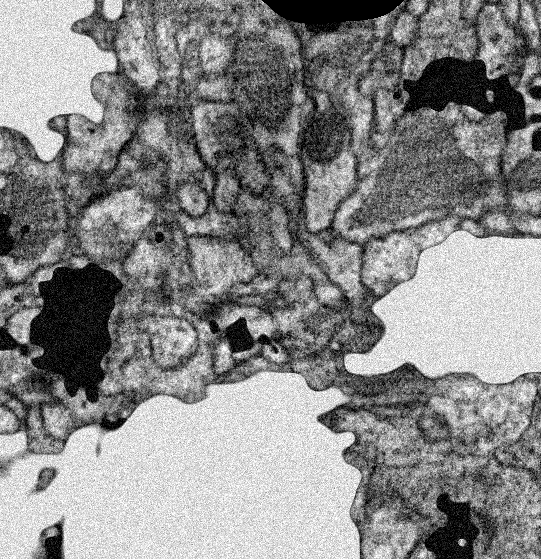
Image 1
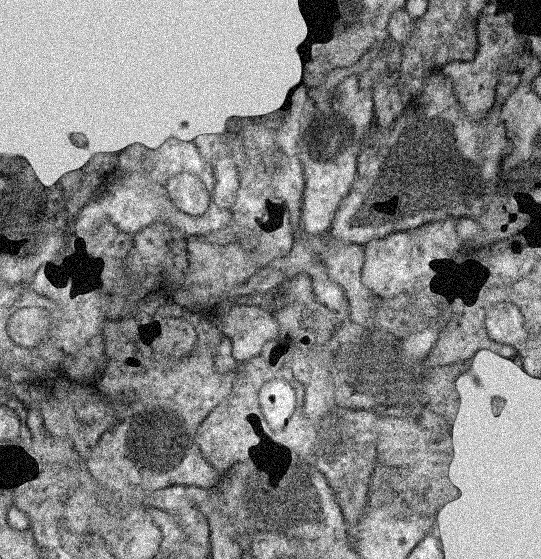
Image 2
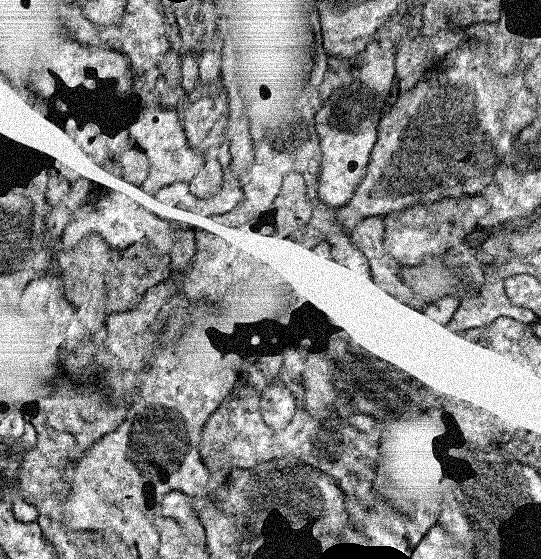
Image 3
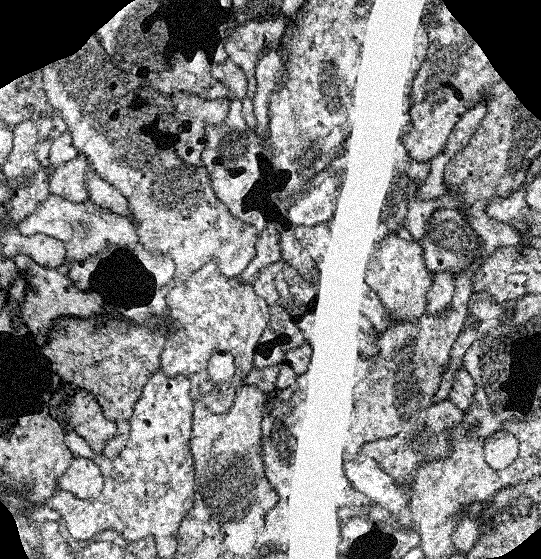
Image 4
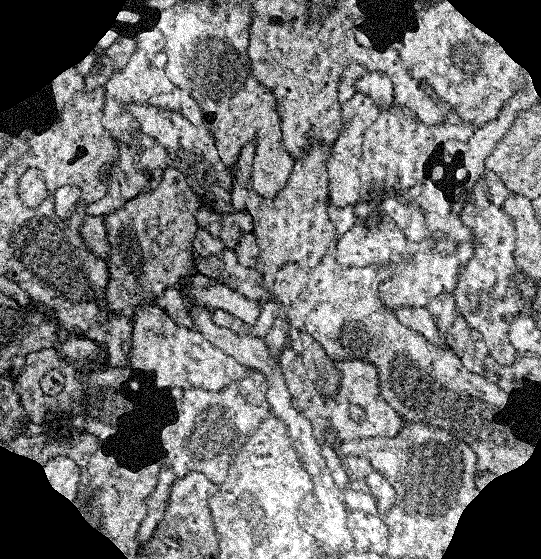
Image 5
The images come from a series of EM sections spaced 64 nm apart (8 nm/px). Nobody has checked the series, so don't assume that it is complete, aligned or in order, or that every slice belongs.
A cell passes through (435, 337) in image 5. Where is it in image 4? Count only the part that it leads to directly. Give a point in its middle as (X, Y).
(103, 194)

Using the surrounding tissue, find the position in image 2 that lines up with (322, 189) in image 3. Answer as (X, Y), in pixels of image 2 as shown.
(303, 218)

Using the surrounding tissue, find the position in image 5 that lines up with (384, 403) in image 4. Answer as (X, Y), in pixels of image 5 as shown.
(146, 226)

